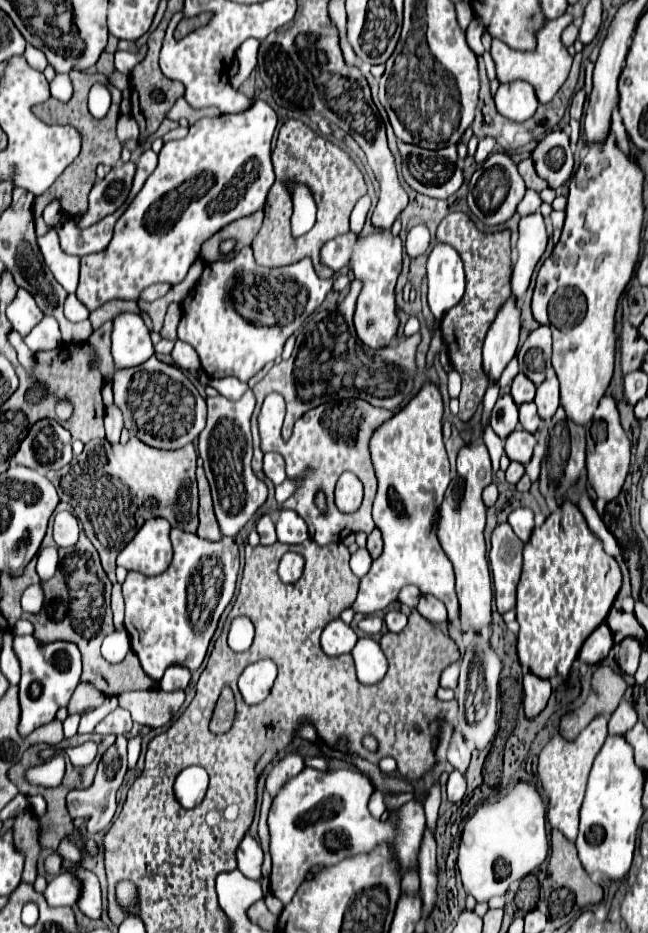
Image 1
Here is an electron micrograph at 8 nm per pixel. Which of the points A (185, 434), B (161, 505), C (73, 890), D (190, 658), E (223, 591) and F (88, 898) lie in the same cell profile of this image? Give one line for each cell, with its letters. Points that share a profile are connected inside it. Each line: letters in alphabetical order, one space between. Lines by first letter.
A
B
C
D E
F

